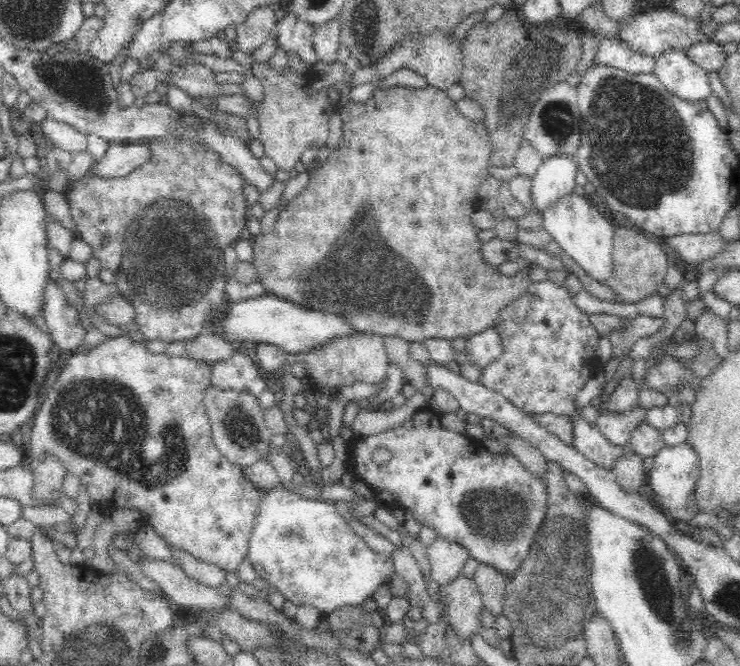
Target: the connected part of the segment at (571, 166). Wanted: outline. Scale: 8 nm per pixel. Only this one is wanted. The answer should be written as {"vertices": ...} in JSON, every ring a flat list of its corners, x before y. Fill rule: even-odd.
{"vertices":[[556,155,546,159,530,178,531,210,548,211,554,204,570,196,576,186,577,169,574,157]]}

